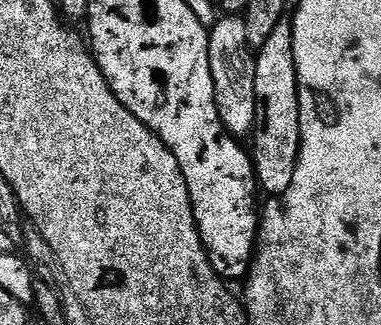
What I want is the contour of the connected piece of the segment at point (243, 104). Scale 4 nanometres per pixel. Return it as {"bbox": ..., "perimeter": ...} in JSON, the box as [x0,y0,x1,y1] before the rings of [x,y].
{"bbox":[208,16,254,136],"perimeter":[[[224,16],[217,21],[208,36],[210,72],[214,80],[218,116],[228,133],[233,136],[251,135],[254,124],[254,47],[246,40],[246,24],[243,17]]]}

